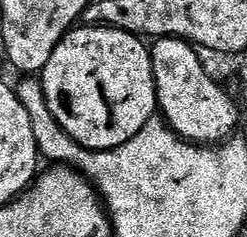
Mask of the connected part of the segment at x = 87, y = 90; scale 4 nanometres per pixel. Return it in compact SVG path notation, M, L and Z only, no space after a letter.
M86 25L81 27L82 29L78 28L71 28L70 32L62 38L61 43L52 51L46 66L42 68L40 80L44 91L44 101L48 111L52 111L56 123L60 123L62 130L76 143L80 143L86 149L95 151L115 149L120 147L120 143L128 143L128 139L132 139L132 135L136 135L136 131L140 131L140 127L144 127L144 123L148 123L155 116L158 109L158 92L154 86L154 72L152 71L150 51L147 42L142 37L134 36L120 29L107 28L105 25Z

